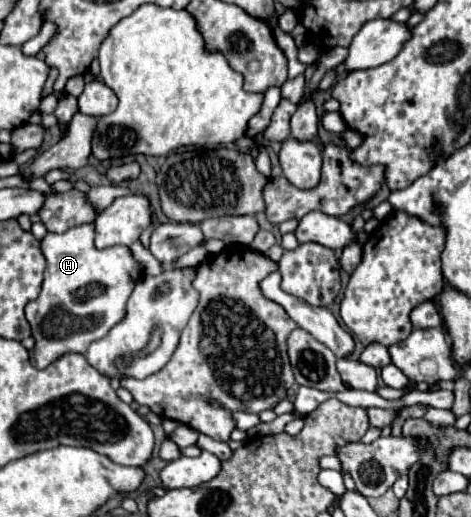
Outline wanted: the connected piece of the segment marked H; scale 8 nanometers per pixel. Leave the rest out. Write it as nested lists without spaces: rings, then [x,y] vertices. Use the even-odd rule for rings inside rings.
[[[94,223],[78,225],[68,229],[66,233],[48,233],[42,239],[42,253],[46,257],[46,271],[40,295],[26,305],[26,319],[32,327],[32,337],[36,341],[34,351],[30,351],[30,361],[38,369],[46,369],[64,353],[86,353],[90,343],[102,339],[122,317],[124,305],[134,289],[134,285],[142,279],[142,269],[130,247],[110,247],[98,251],[92,243],[94,239]]]

